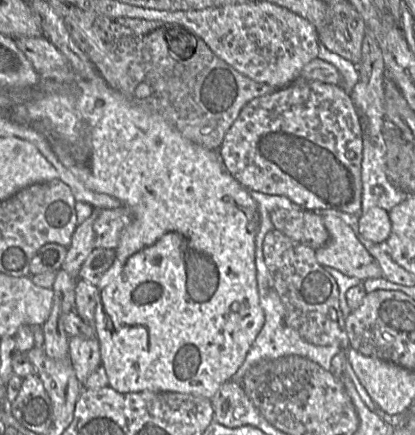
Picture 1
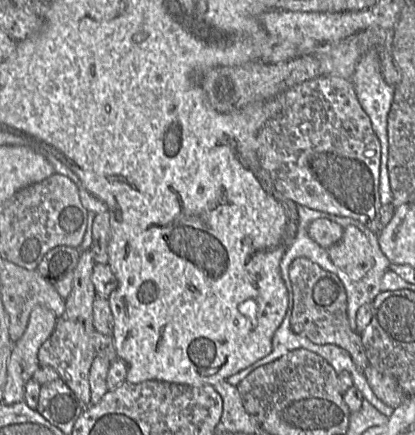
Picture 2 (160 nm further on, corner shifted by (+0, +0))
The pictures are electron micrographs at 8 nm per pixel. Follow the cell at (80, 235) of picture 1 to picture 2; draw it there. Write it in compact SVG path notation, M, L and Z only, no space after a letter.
M91 249L80 252L79 261L73 272L73 287L65 299L65 312L57 318L55 328L50 337L38 351L39 364L51 366L61 379L84 404L89 405L91 391L89 371L97 353L93 346L93 302L96 291L92 282L95 265Z

